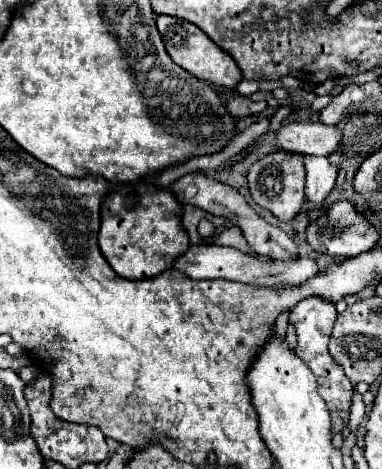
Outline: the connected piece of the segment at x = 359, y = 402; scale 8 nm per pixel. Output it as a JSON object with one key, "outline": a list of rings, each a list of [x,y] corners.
{"outline":[[[354,389],[354,393],[352,393],[352,406],[348,424],[351,433],[354,433],[363,422],[364,415],[365,404],[363,402],[362,395],[360,395],[360,393],[356,393],[356,389]]]}

